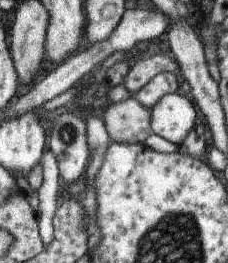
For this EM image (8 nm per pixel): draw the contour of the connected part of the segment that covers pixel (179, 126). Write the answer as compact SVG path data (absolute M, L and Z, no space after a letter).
M179 91L162 95L149 108L150 130L161 139L177 145L195 125L195 107L188 95Z

